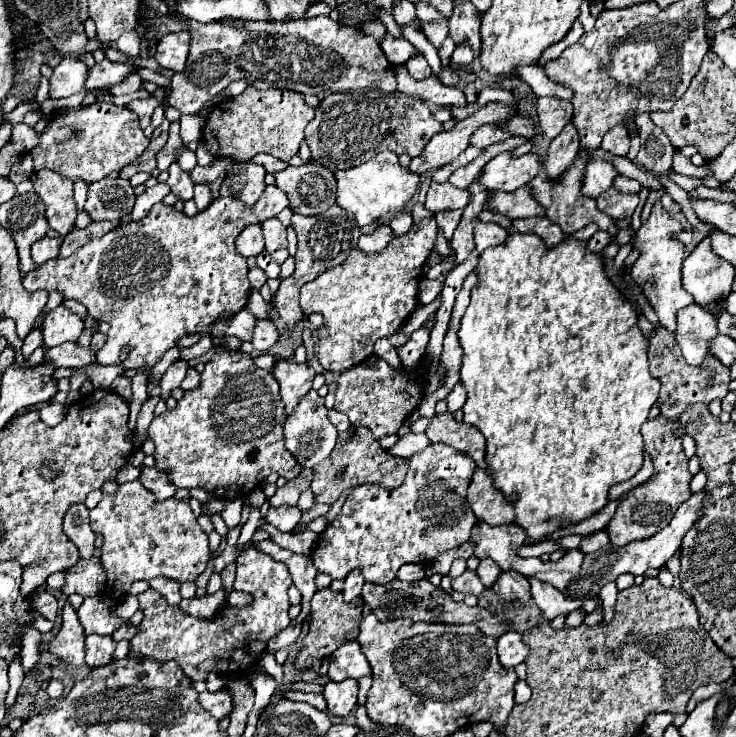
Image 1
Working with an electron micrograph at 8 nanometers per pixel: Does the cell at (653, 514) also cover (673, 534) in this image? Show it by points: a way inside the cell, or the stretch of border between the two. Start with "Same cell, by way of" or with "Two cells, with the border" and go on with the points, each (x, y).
Two cells, with the border (610, 543), (616, 547), (623, 547), (632, 541), (644, 540), (654, 536), (660, 529), (667, 527), (679, 506), (686, 502), (692, 494)

